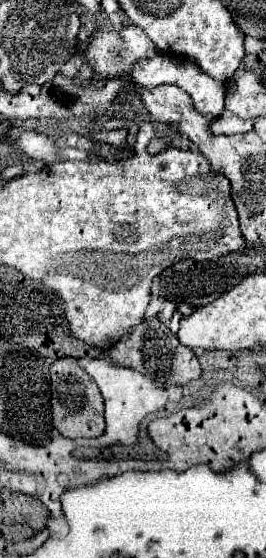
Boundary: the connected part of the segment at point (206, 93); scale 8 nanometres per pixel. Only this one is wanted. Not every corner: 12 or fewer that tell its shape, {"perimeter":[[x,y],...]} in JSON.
{"perimeter":[[157,53],[127,75],[151,89],[181,87],[197,111],[221,115],[225,83]]}

